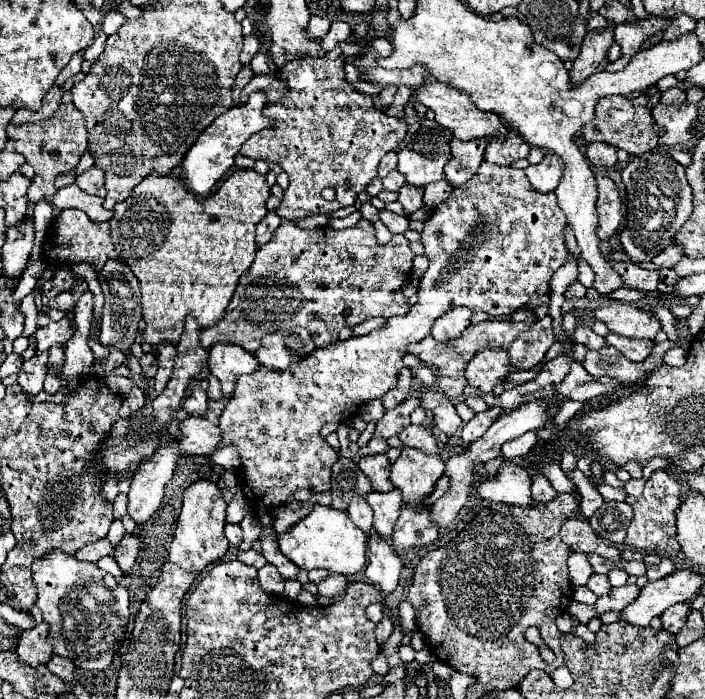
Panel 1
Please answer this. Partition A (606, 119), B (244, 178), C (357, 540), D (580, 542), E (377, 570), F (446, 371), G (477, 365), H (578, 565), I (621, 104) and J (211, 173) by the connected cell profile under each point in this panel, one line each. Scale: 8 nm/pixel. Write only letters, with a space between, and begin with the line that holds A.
A I
B
C
D
E
F
G
H
J

